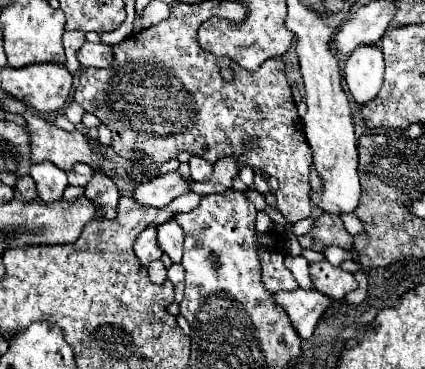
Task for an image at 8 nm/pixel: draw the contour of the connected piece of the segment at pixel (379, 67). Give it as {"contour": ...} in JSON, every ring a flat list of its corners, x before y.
{"contour":[[372,45,356,47,346,65,344,65,344,81,358,105,370,101,378,95,384,79,384,59,382,51]]}

